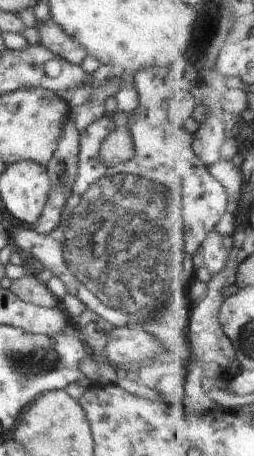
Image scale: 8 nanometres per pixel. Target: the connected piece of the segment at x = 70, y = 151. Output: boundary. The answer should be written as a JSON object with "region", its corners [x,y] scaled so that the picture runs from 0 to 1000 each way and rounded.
{"region":[[[276,257],[252,268],[220,333],[177,364],[201,408],[181,452],[173,452],[165,469],[134,496],[142,509],[165,518],[189,518],[236,491],[252,450],[307,386],[311,325],[307,285],[291,276],[287,259]]]}

